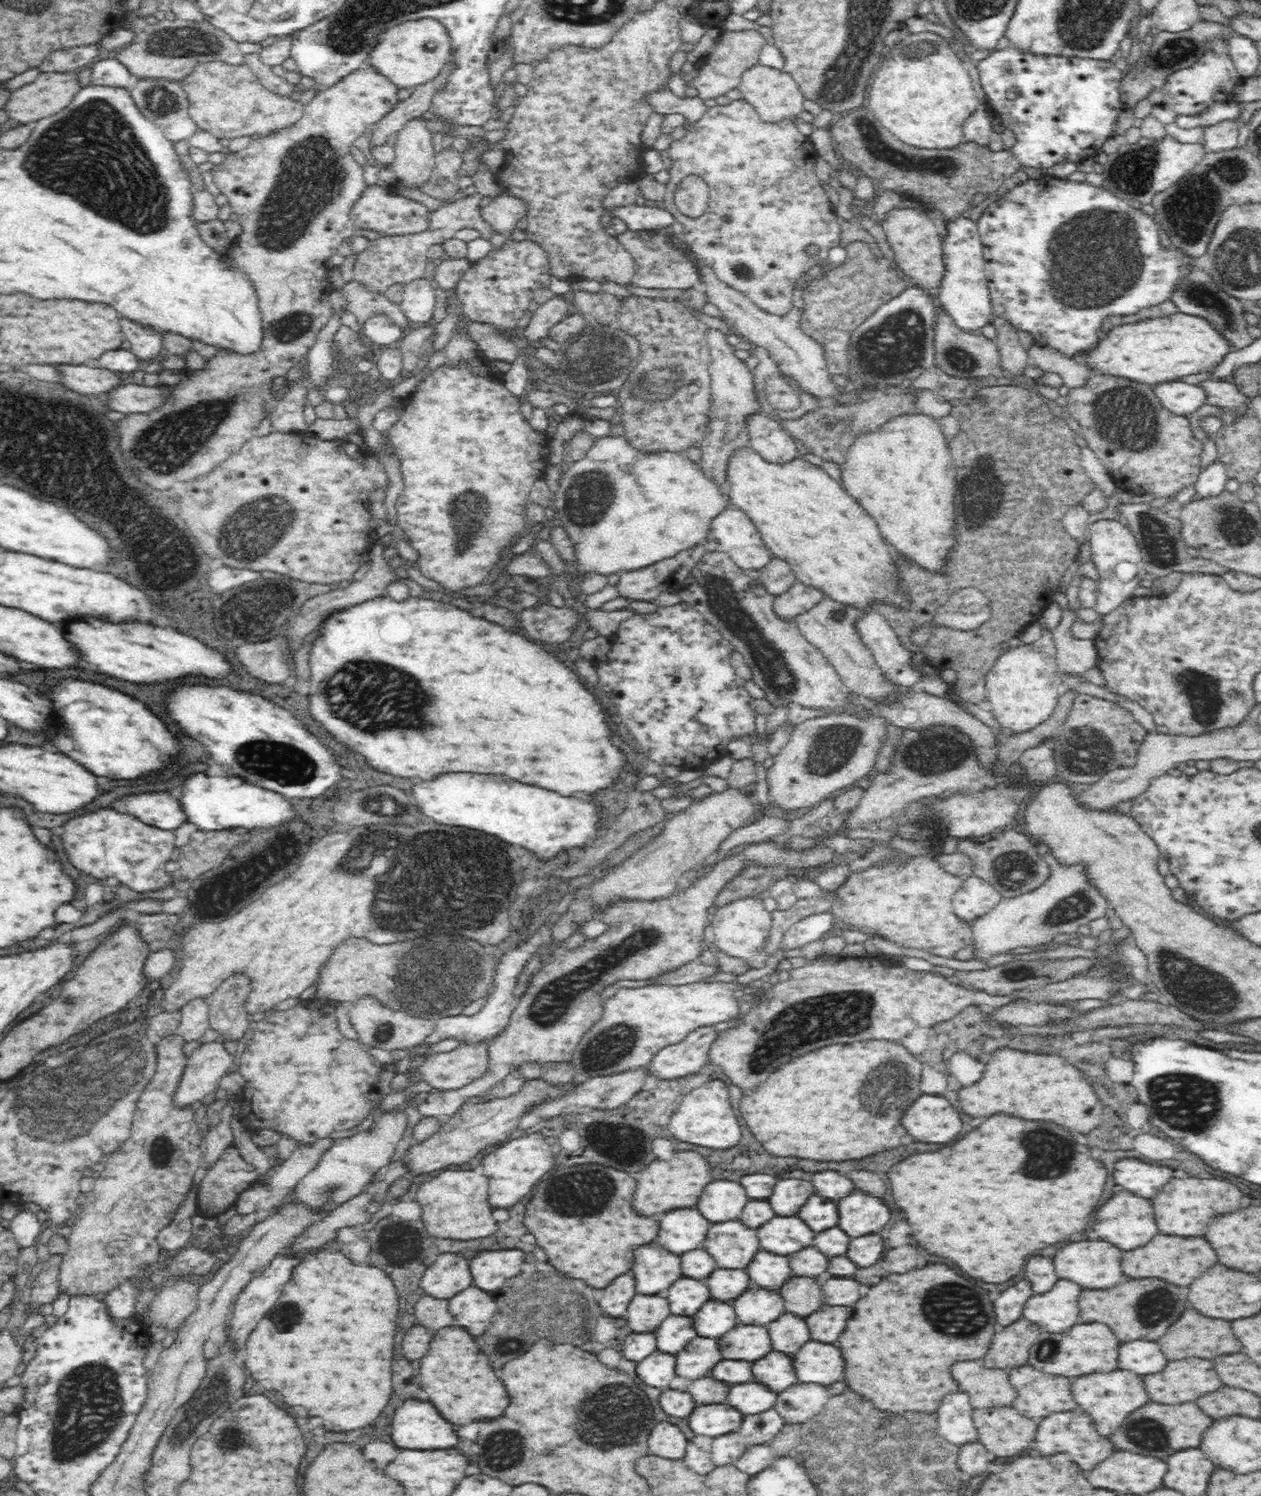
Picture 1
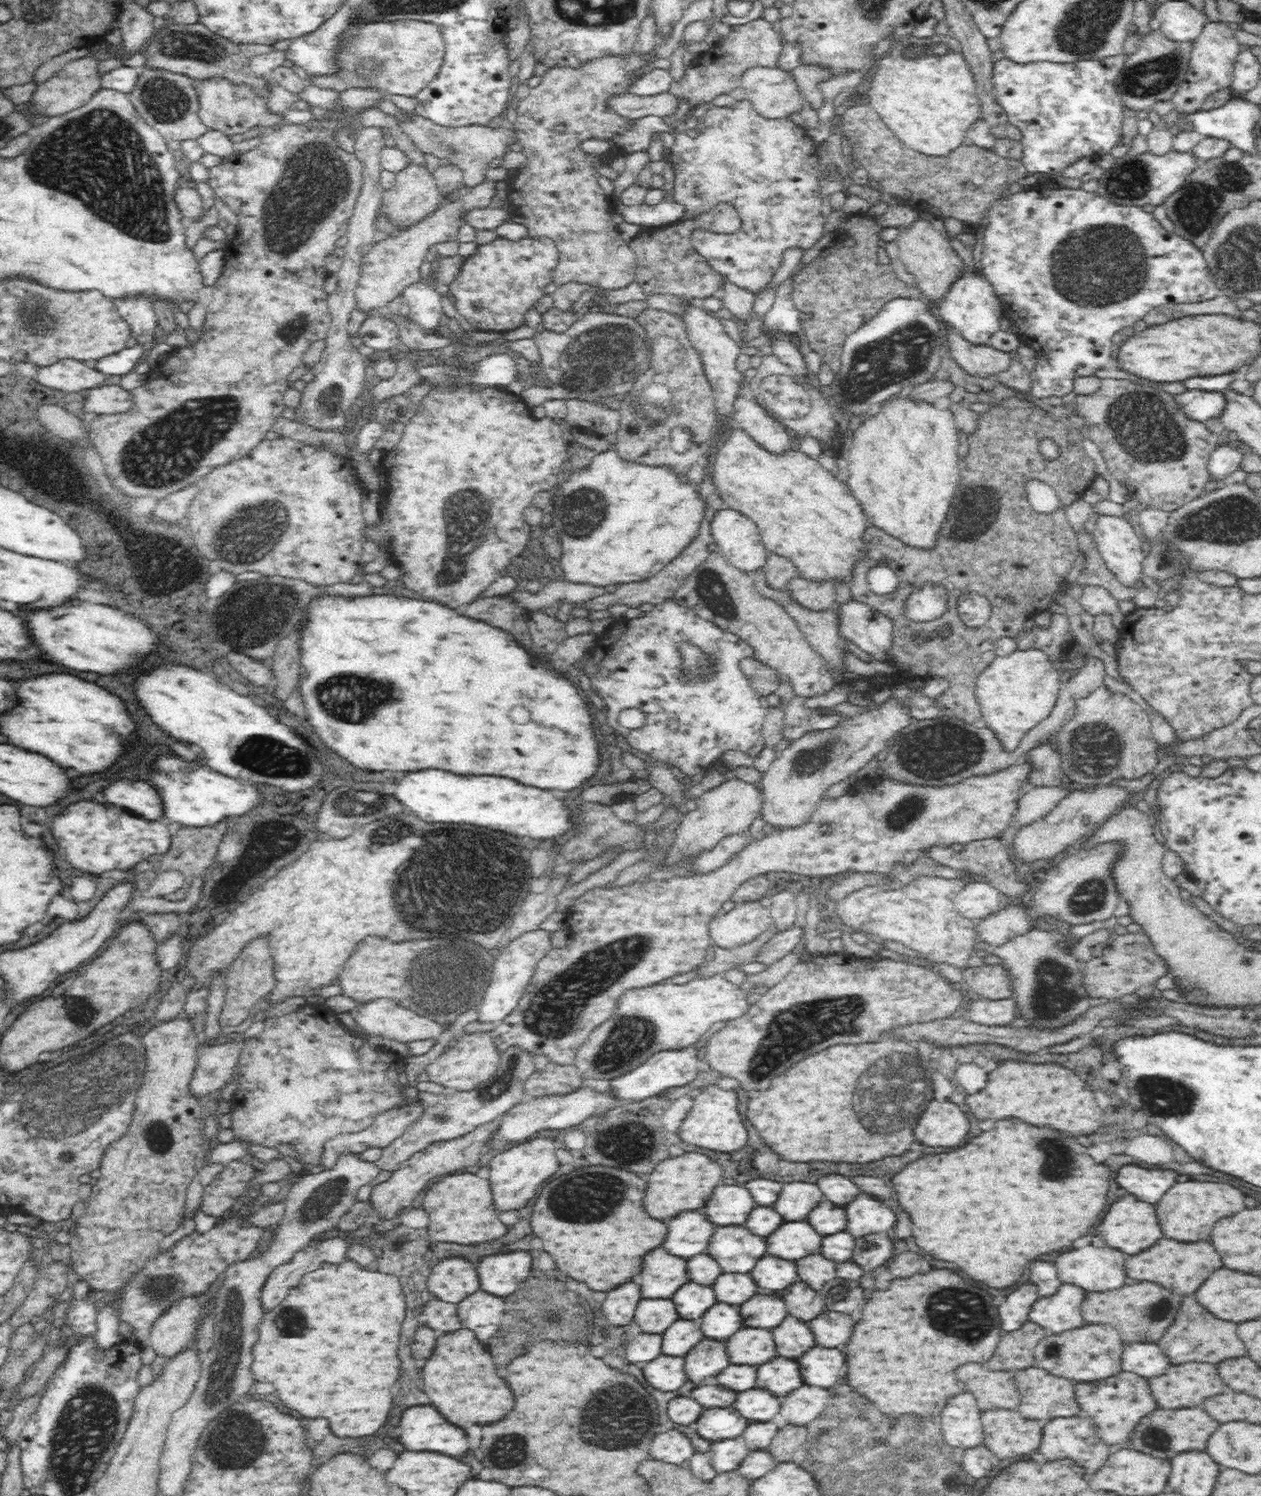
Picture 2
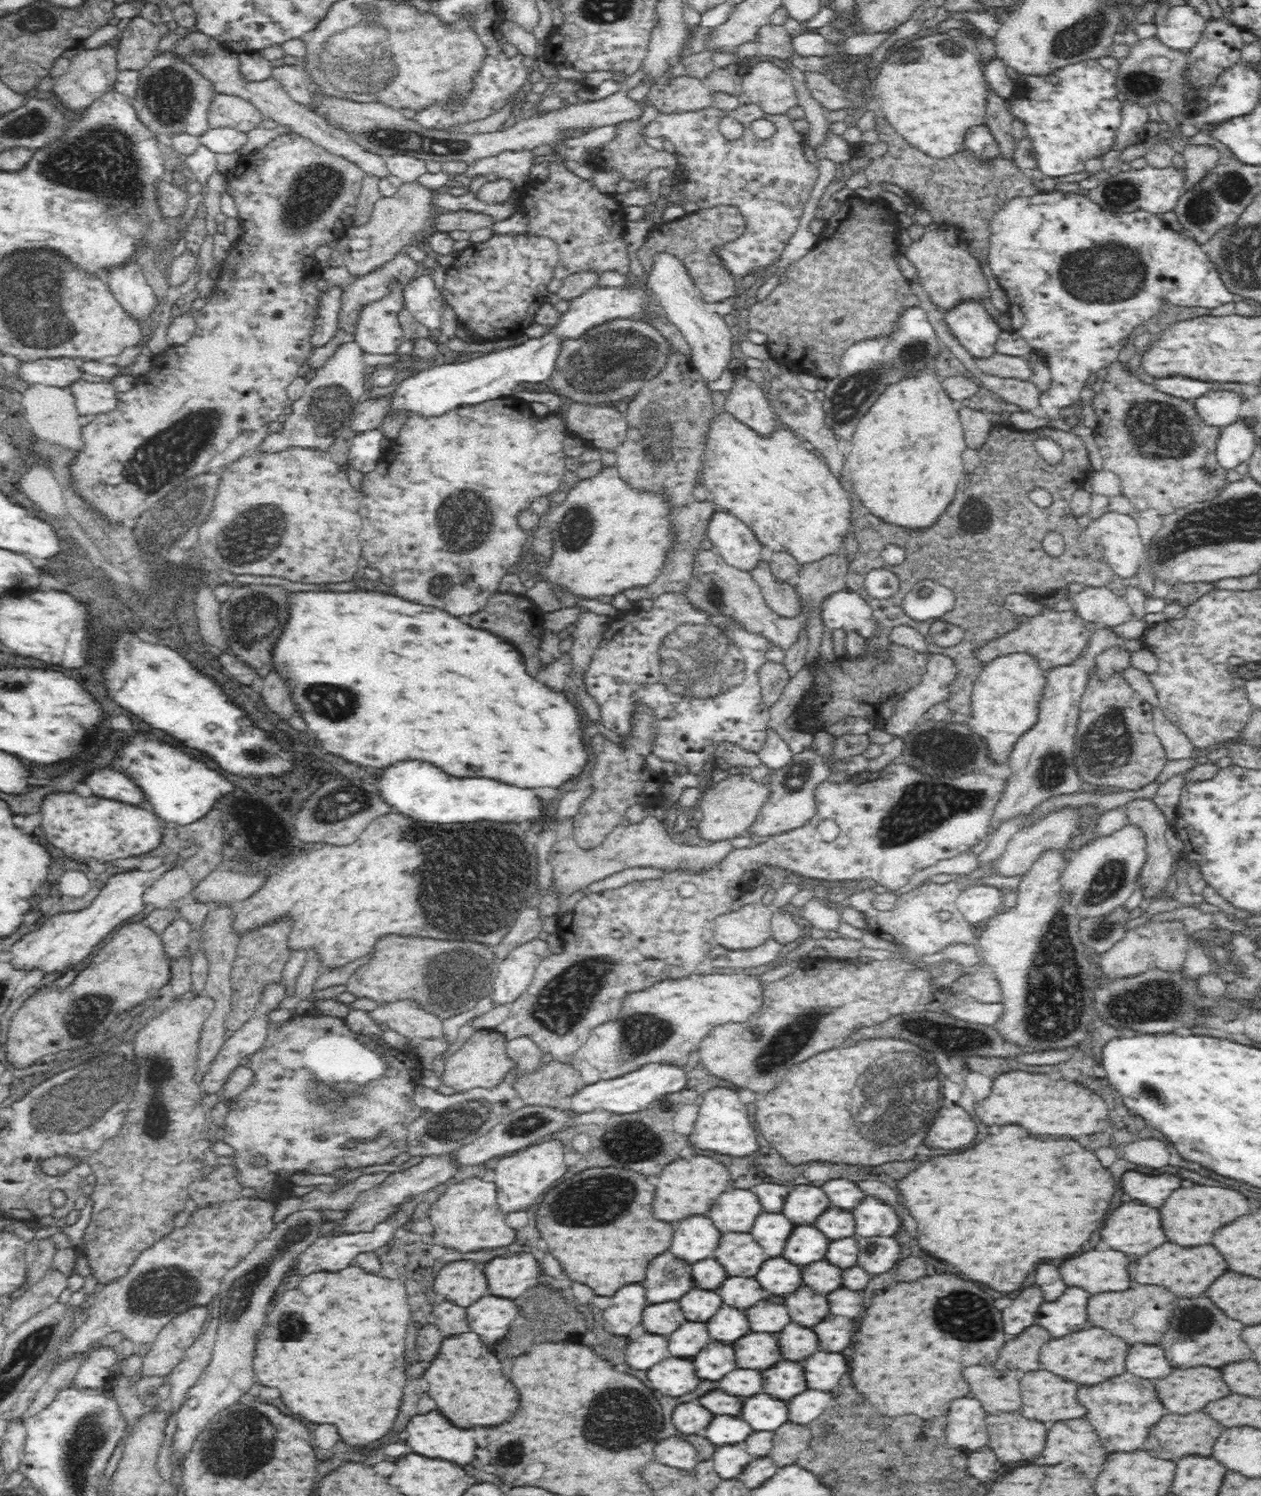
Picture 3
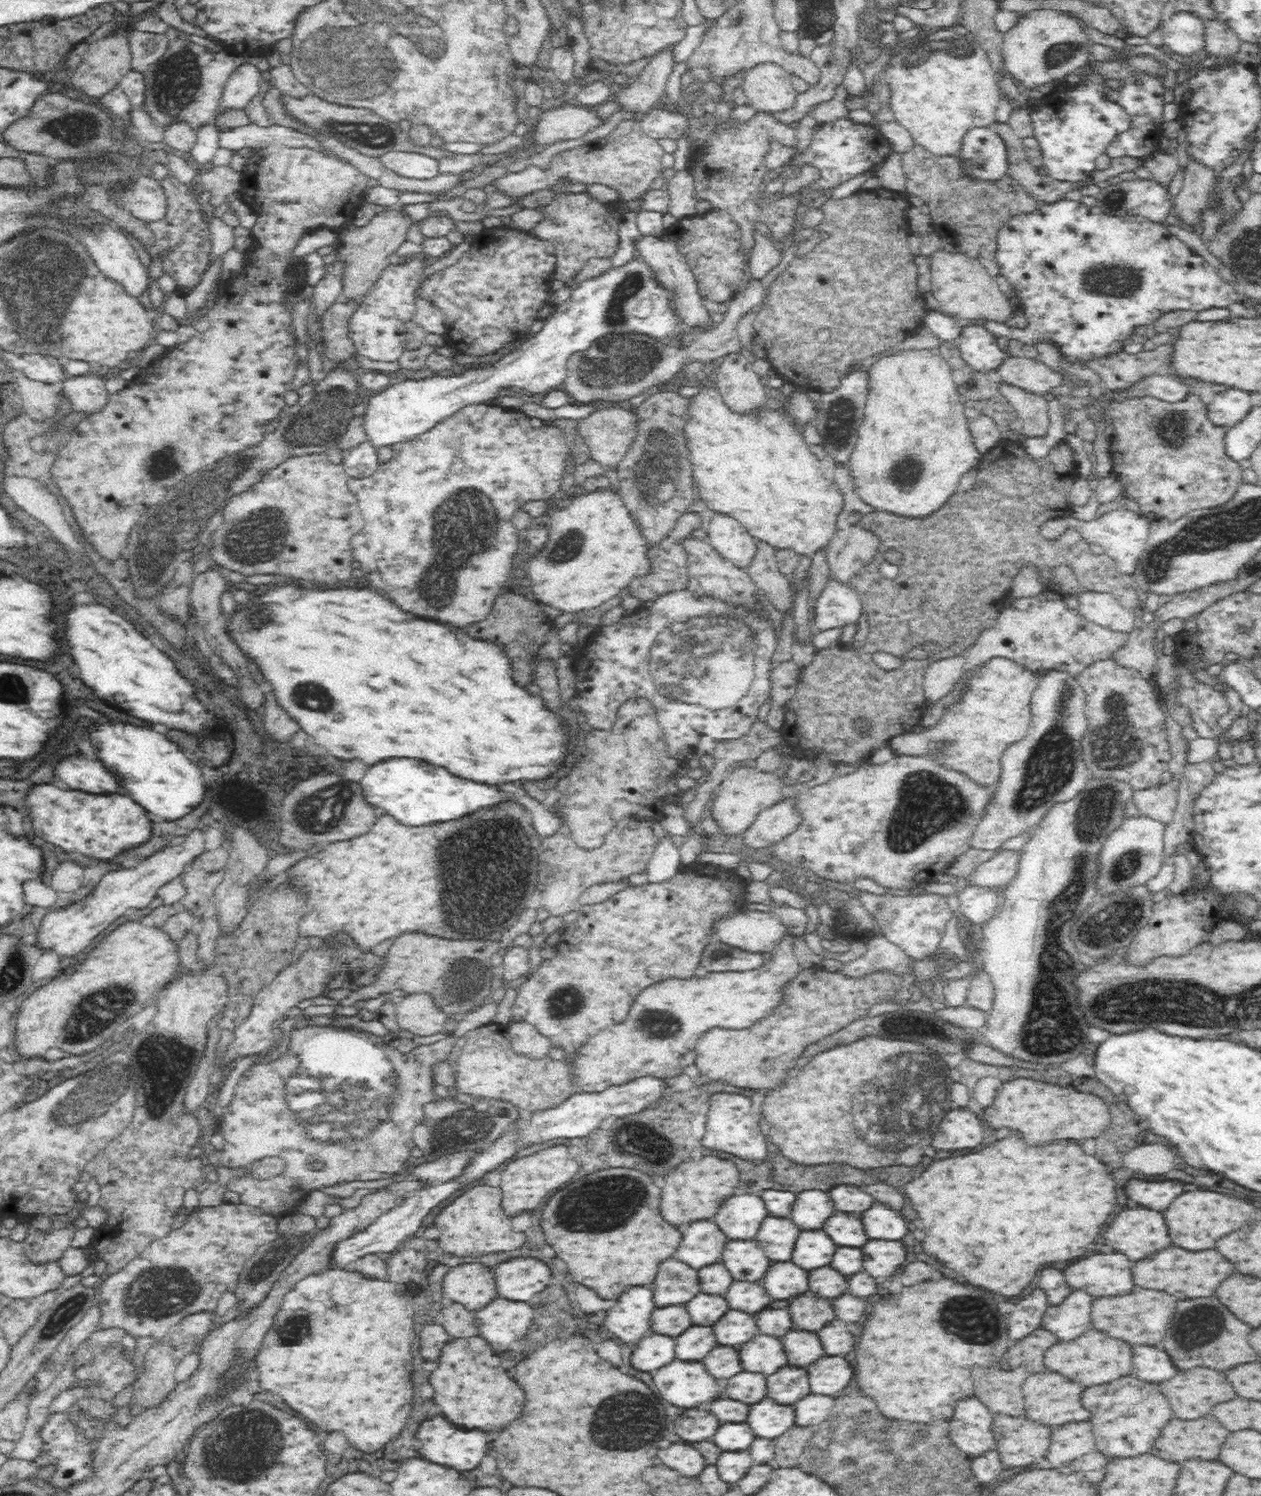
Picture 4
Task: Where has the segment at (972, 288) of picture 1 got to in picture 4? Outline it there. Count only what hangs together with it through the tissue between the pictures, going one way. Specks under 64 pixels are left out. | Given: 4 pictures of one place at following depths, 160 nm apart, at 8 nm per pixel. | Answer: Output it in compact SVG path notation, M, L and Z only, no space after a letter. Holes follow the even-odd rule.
M981 322L964 326L962 336L957 341L962 360L976 372L996 373L1007 357L996 340Z

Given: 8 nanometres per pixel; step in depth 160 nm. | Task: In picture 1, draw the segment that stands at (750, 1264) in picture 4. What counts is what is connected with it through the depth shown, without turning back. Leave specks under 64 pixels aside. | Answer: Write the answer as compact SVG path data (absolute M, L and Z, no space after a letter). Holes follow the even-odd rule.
M729 1220L722 1223L712 1223L707 1232L706 1240L703 1240L704 1250L712 1257L720 1269L730 1271L745 1270L754 1258L754 1255L761 1250L758 1231L748 1228L740 1220Z

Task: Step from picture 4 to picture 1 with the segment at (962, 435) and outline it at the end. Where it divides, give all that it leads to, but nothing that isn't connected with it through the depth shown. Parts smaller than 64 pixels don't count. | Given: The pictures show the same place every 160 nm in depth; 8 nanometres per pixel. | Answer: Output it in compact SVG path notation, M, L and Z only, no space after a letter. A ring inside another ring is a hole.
M920 412L904 413L889 418L882 426L879 426L874 431L859 432L847 450L845 462L839 467L841 468L841 483L843 487L850 495L860 501L862 507L870 513L870 516L874 517L880 534L888 545L891 548L896 548L902 554L908 555L908 558L918 563L924 570L941 572L945 564L943 558L948 552L948 549L954 544L954 530L952 530L952 526L954 526L954 504L952 502L954 502L954 492L956 492L954 478L958 478L960 470L957 463L953 460L951 443L948 442L946 433L942 431L942 425L938 422L938 419Z

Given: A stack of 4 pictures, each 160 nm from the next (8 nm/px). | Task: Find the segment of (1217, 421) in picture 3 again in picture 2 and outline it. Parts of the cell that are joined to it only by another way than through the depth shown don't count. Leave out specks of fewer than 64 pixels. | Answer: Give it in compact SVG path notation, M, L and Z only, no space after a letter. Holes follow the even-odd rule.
M1186 390L1174 395L1174 399L1178 401L1186 415L1203 423L1212 420L1212 418L1221 417L1226 404L1228 404L1223 391Z

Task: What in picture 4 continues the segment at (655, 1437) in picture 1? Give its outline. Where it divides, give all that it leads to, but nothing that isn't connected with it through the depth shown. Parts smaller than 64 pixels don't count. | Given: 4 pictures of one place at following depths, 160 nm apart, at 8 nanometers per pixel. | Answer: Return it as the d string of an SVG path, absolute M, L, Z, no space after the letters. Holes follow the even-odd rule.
M679 1441L672 1444L672 1448L658 1452L658 1456L664 1460L664 1464L672 1470L676 1470L682 1476L696 1476L700 1470L703 1470L707 1464L700 1453L687 1442Z

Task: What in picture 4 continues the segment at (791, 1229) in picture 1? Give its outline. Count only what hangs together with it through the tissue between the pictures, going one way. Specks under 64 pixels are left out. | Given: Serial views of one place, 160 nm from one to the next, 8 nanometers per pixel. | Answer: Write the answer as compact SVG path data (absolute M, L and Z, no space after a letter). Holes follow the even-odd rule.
M821 1229L801 1231L792 1261L806 1272L830 1266L837 1244Z

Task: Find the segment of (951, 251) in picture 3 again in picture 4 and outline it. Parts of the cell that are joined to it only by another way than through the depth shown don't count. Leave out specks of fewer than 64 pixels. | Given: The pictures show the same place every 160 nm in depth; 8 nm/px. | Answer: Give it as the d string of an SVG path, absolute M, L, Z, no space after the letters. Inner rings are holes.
M968 249L960 253L945 250L934 252L930 257L931 292L940 303L941 311L947 315L962 318L970 322L1008 322L1016 307L1009 306L1008 298L1000 291L994 277L986 271L986 267L977 257L973 257Z

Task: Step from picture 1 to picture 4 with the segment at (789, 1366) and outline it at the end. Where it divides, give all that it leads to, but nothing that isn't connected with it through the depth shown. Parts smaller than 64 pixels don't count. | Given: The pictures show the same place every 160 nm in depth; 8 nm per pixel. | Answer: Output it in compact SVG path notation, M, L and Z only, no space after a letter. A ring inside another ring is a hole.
M804 1368L768 1376L767 1388L767 1396L774 1398L780 1404L792 1405L811 1393L808 1372Z

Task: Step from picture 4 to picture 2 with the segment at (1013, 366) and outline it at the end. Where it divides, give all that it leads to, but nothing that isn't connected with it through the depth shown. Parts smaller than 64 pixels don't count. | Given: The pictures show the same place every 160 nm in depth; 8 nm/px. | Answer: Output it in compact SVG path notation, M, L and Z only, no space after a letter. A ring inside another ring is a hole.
M954 330L949 331L947 338L949 354L968 374L988 377L992 374L1006 372L1010 368L1013 353L996 350L990 345L976 347Z

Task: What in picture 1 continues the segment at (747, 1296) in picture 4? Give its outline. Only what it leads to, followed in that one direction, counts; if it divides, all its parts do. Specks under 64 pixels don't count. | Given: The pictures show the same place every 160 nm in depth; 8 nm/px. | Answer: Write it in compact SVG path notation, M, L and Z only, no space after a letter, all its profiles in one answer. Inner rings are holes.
M718 1268L704 1280L712 1298L731 1303L752 1286L751 1278L745 1270L730 1271Z

